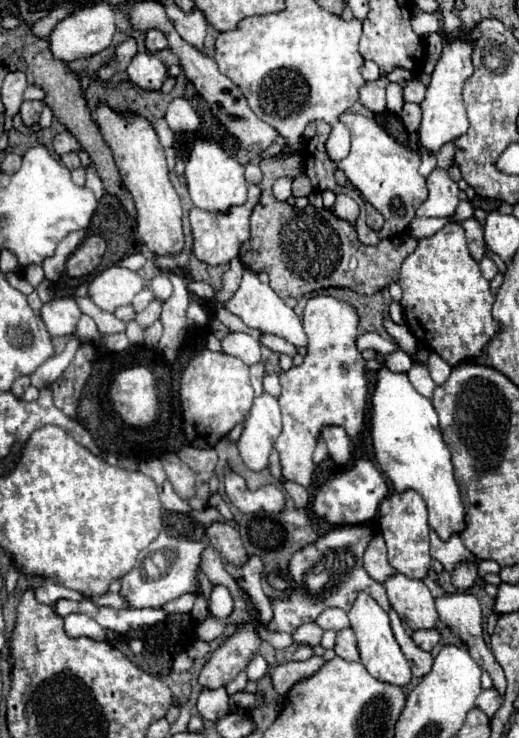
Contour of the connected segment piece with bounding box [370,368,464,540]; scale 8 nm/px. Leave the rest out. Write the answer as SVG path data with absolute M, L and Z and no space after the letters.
M388 368L376 372L376 388L370 402L370 436L382 472L392 480L398 492L404 492L404 488L420 492L428 508L428 524L442 540L448 540L452 532L462 532L464 506L454 480L450 450L440 436L432 402L414 390L406 372L392 372Z

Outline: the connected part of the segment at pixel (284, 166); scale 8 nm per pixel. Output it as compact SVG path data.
M288 156L288 158L264 158L260 162L262 168L262 198L256 204L252 216L250 216L250 240L246 244L242 244L240 248L240 260L242 264L252 270L252 272L266 272L270 276L270 288L280 296L280 298L300 298L304 294L310 294L314 290L320 288L330 288L330 286L338 286L338 288L350 288L356 290L360 294L376 294L382 288L388 288L390 282L396 282L400 276L400 266L404 262L404 258L416 248L416 240L410 248L410 242L406 242L406 246L396 246L392 242L380 242L376 246L364 246L360 244L356 230L350 222L344 222L340 218L336 218L332 212L328 210L318 210L314 206L306 206L304 210L294 210L292 206L288 206L286 202L278 202L272 196L272 184L280 178L280 176L288 176L294 178L298 176L298 156Z

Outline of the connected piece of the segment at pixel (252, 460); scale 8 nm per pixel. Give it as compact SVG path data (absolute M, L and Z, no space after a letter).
M262 394L254 400L254 406L244 420L244 432L238 440L238 450L244 464L250 470L268 468L268 458L274 450L274 440L282 430L278 400L270 394Z

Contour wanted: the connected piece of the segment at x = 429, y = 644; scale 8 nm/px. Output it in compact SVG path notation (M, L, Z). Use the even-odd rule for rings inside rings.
M424 628L424 630L416 630L414 634L412 634L412 638L416 640L416 646L420 646L420 648L424 648L424 650L432 650L436 644L438 644L438 640L440 640L440 632L436 630L436 628Z

